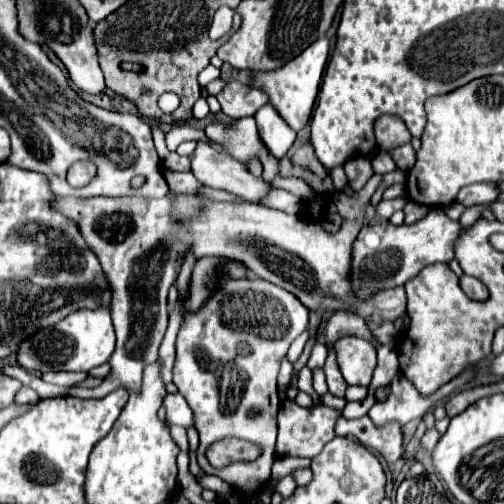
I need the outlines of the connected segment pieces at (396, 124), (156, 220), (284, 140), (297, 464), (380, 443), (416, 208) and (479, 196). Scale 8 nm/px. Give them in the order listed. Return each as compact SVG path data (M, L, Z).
M381 116L379 124L375 124L375 140L381 150L391 150L411 140L411 134L401 118L397 116Z
M373 174L371 180L365 184L361 192L355 192L351 196L351 210L345 218L341 230L337 234L327 234L319 222L309 218L299 218L285 214L275 208L267 208L263 204L255 202L217 202L201 194L171 194L163 198L141 198L141 196L121 196L121 198L57 198L55 206L65 216L73 218L79 224L79 230L85 238L85 242L93 248L97 254L103 272L113 288L113 300L111 300L111 316L113 326L117 334L117 348L109 360L111 374L103 379L102 384L93 389L73 386L67 390L65 396L81 399L99 399L110 393L110 388L121 388L123 384L129 388L139 388L141 384L141 372L145 364L151 364L157 360L159 344L165 336L169 312L167 312L167 294L169 288L177 282L179 270L177 264L181 258L185 258L187 252L193 252L195 258L203 256L225 256L231 260L241 262L247 270L251 270L255 276L269 280L271 284L277 284L285 288L287 292L295 294L309 310L321 310L335 312L335 310L353 310L361 316L371 316L375 320L395 320L401 316L407 308L405 288L397 286L393 290L383 290L373 296L373 300L357 300L351 294L349 286L349 262L351 262L351 244L361 232L365 224L365 208L371 202L373 192L381 184L381 176Z
M271 104L261 106L255 114L255 120L257 120L259 136L267 146L267 150L275 158L283 158L291 148L291 144L295 142L295 132L289 128L289 124L285 124L285 120Z
M276 458L272 466L271 475L275 476L275 478L283 478L284 476L291 474L293 470L310 467L310 465L311 459L308 458Z
M339 418L337 436L343 436L343 432L349 432L349 436L357 438L363 446L379 452L387 462L397 462L403 456L403 430L399 422L375 426L371 418Z
M409 201L409 203L407 203L404 207L403 211L405 214L404 223L410 225L423 219L427 215L429 209L421 204Z
M471 184L465 186L459 196L457 202L461 202L463 206L483 206L483 204L491 204L499 198L501 190L497 184Z

